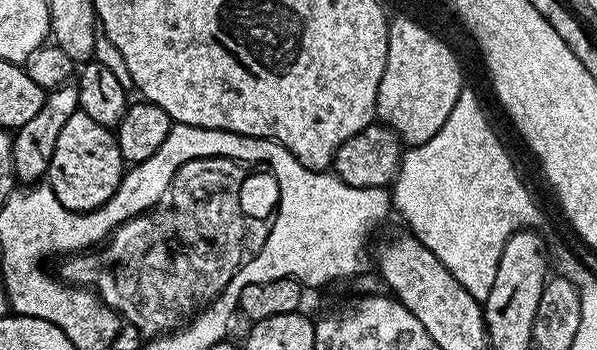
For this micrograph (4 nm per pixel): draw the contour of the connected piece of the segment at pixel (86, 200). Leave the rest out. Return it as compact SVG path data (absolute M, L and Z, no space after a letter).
M77 109L70 121L62 125L62 133L58 133L58 145L54 145L54 157L50 157L46 182L66 209L93 211L114 197L125 170L126 164L115 134L98 125L94 117L86 117L84 111Z

